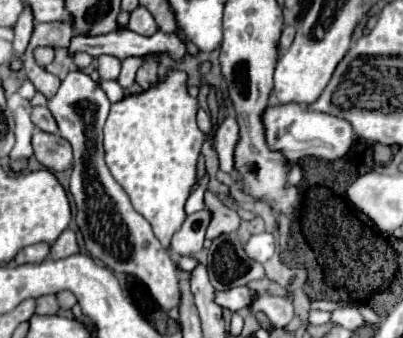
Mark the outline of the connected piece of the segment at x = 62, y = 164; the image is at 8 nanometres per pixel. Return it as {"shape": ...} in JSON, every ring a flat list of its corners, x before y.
{"shape":[[36,129,32,137,32,147,34,147,34,157,46,169,56,173,72,167,72,147,66,139]]}

